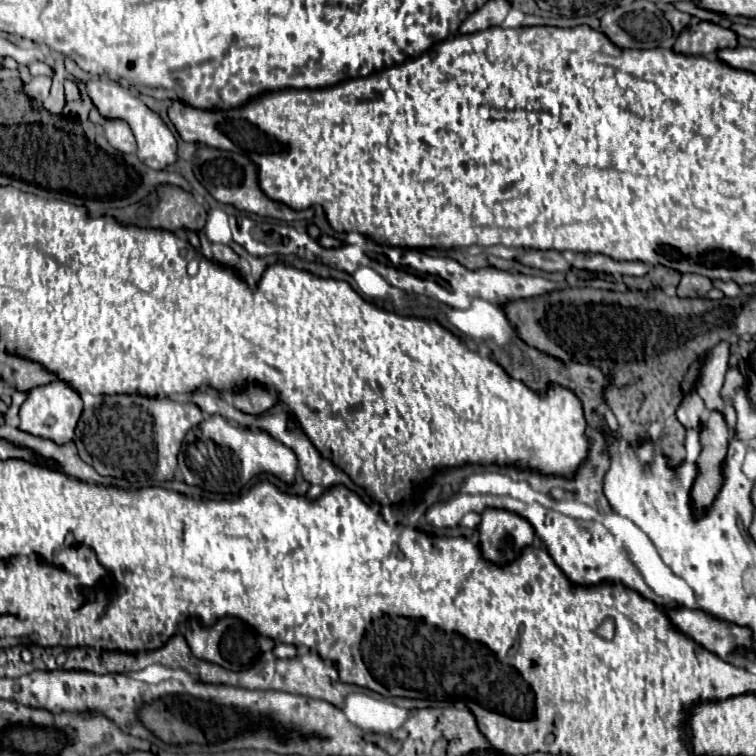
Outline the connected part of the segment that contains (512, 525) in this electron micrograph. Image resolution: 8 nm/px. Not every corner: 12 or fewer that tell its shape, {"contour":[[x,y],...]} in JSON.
{"contour":[[502,509],[482,511],[480,553],[504,567],[534,543],[532,525]]}

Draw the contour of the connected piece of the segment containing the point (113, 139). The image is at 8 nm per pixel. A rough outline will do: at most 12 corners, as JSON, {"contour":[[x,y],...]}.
{"contour":[[108,119],[108,143],[120,153],[136,153],[128,123]]}

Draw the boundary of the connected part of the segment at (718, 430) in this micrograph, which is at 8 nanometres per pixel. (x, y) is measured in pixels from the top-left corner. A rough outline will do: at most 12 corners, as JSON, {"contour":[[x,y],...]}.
{"contour":[[720,411],[702,421],[692,509],[704,515],[720,491],[730,433]]}

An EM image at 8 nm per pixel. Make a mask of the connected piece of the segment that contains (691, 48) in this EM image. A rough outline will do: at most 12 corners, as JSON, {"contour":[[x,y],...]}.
{"contour":[[712,21],[686,27],[674,49],[710,55],[736,47],[738,35]]}

